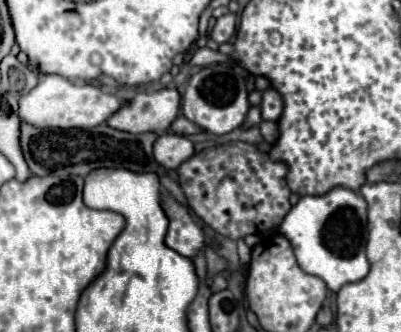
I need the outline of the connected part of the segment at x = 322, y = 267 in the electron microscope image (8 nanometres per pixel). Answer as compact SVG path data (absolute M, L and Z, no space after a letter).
M332 187L324 195L302 195L290 209L278 229L292 245L302 271L320 277L330 291L338 293L342 285L360 281L368 273L366 259L366 201L358 191Z

